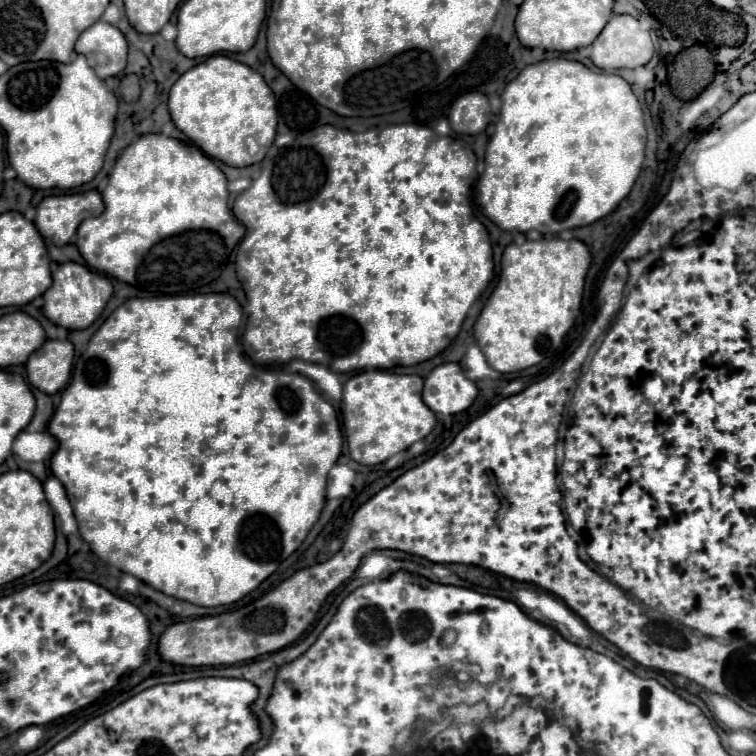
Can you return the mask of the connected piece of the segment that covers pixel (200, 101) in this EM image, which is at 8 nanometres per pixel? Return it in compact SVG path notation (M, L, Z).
M210 56L184 72L170 88L170 116L206 156L228 166L252 166L266 156L276 138L276 96L250 66L228 56Z

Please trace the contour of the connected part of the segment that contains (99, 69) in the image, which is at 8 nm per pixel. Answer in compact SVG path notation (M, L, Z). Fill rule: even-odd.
M98 20L82 32L76 42L76 52L84 54L94 72L104 80L118 76L126 68L128 42L116 26Z

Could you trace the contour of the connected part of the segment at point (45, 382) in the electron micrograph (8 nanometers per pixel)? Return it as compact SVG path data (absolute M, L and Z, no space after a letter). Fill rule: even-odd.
M46 340L26 364L30 384L46 394L60 392L70 380L72 360L74 344L70 340Z

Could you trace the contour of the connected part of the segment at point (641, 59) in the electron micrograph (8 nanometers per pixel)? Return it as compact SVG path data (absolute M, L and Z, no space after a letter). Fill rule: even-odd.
M616 14L610 18L606 28L600 32L600 36L590 46L590 60L602 68L602 70L614 70L614 68L638 68L650 62L654 54L650 32L640 26L640 22L634 16L628 14Z

